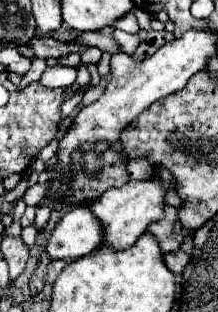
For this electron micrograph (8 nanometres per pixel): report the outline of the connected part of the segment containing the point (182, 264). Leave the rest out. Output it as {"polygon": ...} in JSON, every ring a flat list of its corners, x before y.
{"polygon":[[176,250,176,252,170,252,170,254,164,254,164,262,166,266,174,272,174,274,182,274,184,268,190,264,190,254,182,252,182,250]]}

